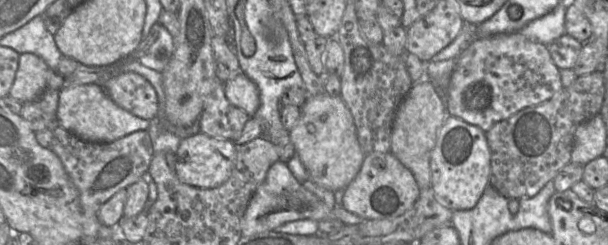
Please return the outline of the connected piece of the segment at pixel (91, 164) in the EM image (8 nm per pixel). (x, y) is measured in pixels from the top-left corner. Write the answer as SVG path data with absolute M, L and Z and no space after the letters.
M60 125L52 130L50 149L61 160L66 173L78 189L85 214L97 215L100 207L115 193L126 189L149 172L153 145L148 130L138 130L113 142L89 142Z

